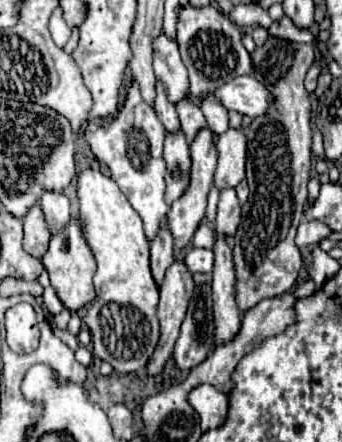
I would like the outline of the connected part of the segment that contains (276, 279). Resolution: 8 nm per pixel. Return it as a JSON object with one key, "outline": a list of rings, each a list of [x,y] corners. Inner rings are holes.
{"outline":[[[267,39],[263,47],[251,53],[253,59],[253,75],[259,79],[267,91],[271,93],[271,107],[263,115],[263,123],[267,125],[251,125],[247,133],[247,183],[249,183],[249,201],[243,205],[243,219],[239,225],[239,233],[235,235],[233,247],[233,263],[235,263],[235,301],[239,313],[243,315],[251,307],[255,307],[261,299],[281,295],[293,287],[301,271],[301,251],[295,245],[295,233],[305,213],[307,201],[307,183],[311,175],[311,103],[309,93],[303,87],[305,73],[315,59],[313,45],[301,45],[291,41],[271,41]]]}

